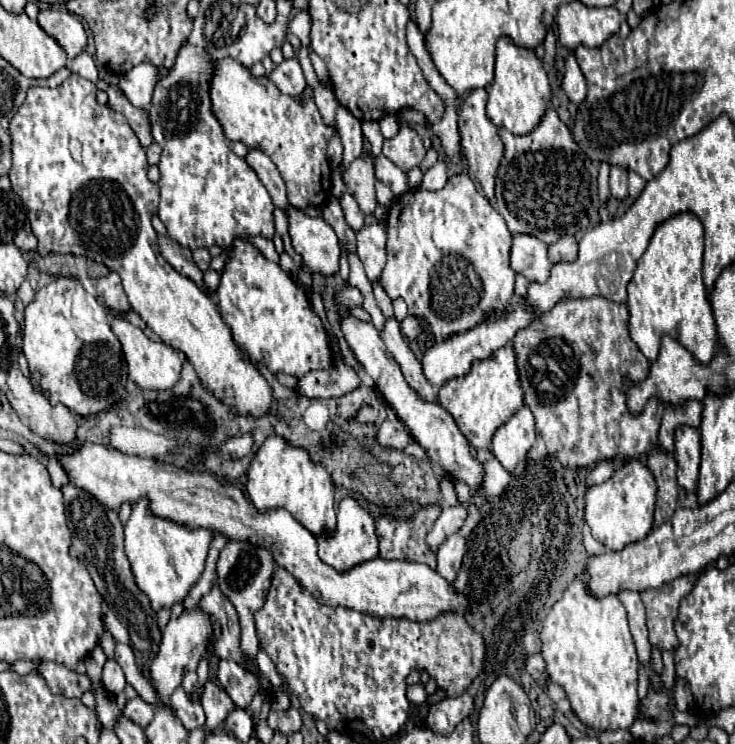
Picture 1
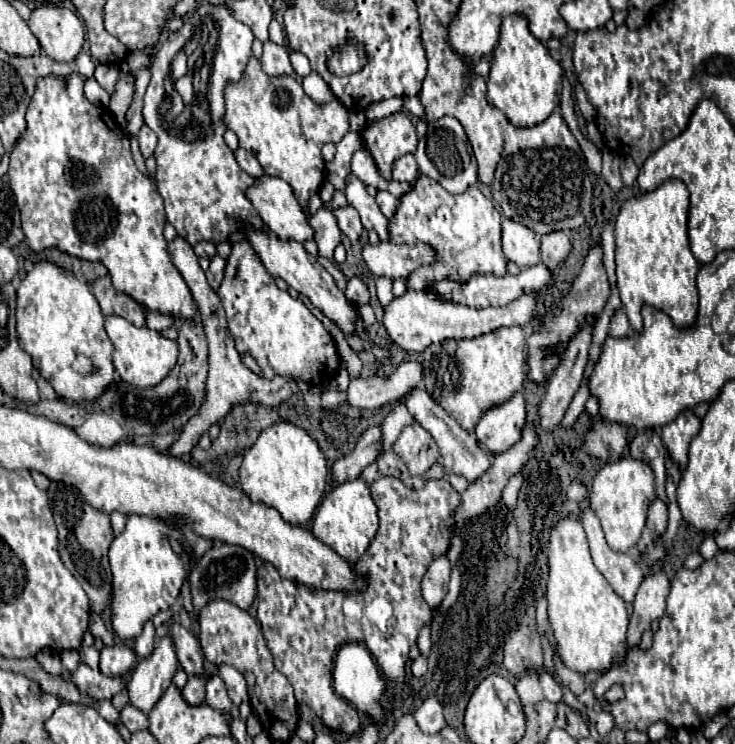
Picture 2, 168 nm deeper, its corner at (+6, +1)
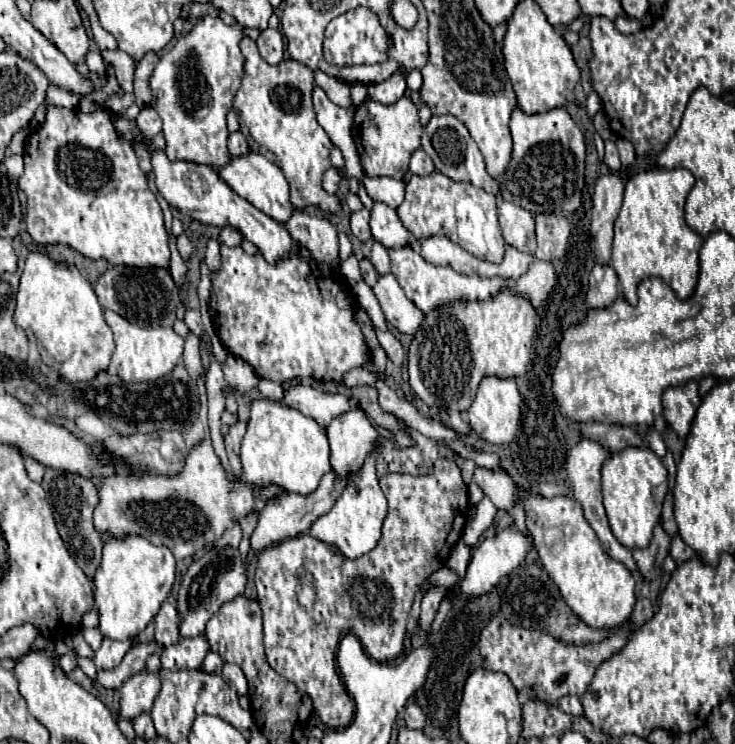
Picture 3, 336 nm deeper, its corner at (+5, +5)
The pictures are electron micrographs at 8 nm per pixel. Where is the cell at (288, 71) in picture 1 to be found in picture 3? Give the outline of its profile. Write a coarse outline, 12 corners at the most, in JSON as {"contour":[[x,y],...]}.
{"contour":[[264,29],[256,43],[266,63],[284,59],[284,39],[278,29]]}

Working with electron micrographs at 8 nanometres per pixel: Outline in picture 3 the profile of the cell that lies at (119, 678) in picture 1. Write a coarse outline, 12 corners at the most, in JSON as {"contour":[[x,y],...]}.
{"contour":[[102,639],[102,647],[94,653],[98,669],[114,669],[132,639]]}

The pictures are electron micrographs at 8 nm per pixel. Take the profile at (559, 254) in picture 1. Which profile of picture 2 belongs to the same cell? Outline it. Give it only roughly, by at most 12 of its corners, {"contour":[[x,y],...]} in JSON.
{"contour":[[567,233],[543,235],[541,261],[551,269],[571,251]]}

